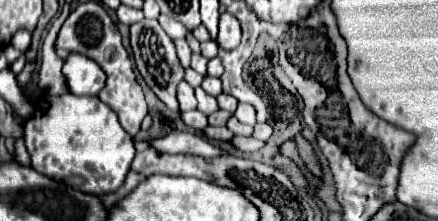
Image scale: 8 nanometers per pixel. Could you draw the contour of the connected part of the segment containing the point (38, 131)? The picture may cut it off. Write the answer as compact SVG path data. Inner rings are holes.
M73 93L57 97L43 95L43 99L35 107L33 117L25 121L25 145L31 155L31 167L35 171L91 195L105 195L117 191L123 185L125 175L135 157L133 139L119 125L117 113L109 105L99 101L99 97L77 97Z

